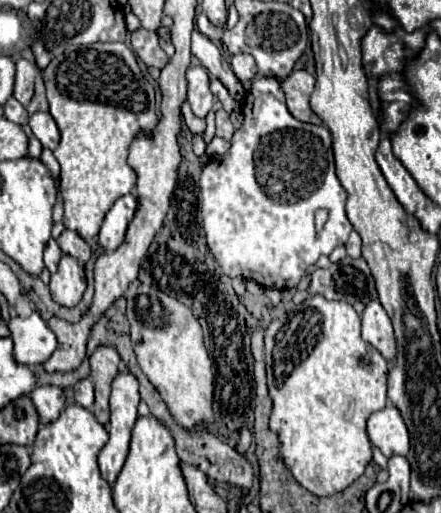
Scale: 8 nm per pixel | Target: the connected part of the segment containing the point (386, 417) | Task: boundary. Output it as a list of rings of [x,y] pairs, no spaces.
[[[393,404],[377,410],[367,420],[367,434],[373,446],[377,446],[387,458],[405,456],[409,452],[409,432]]]

